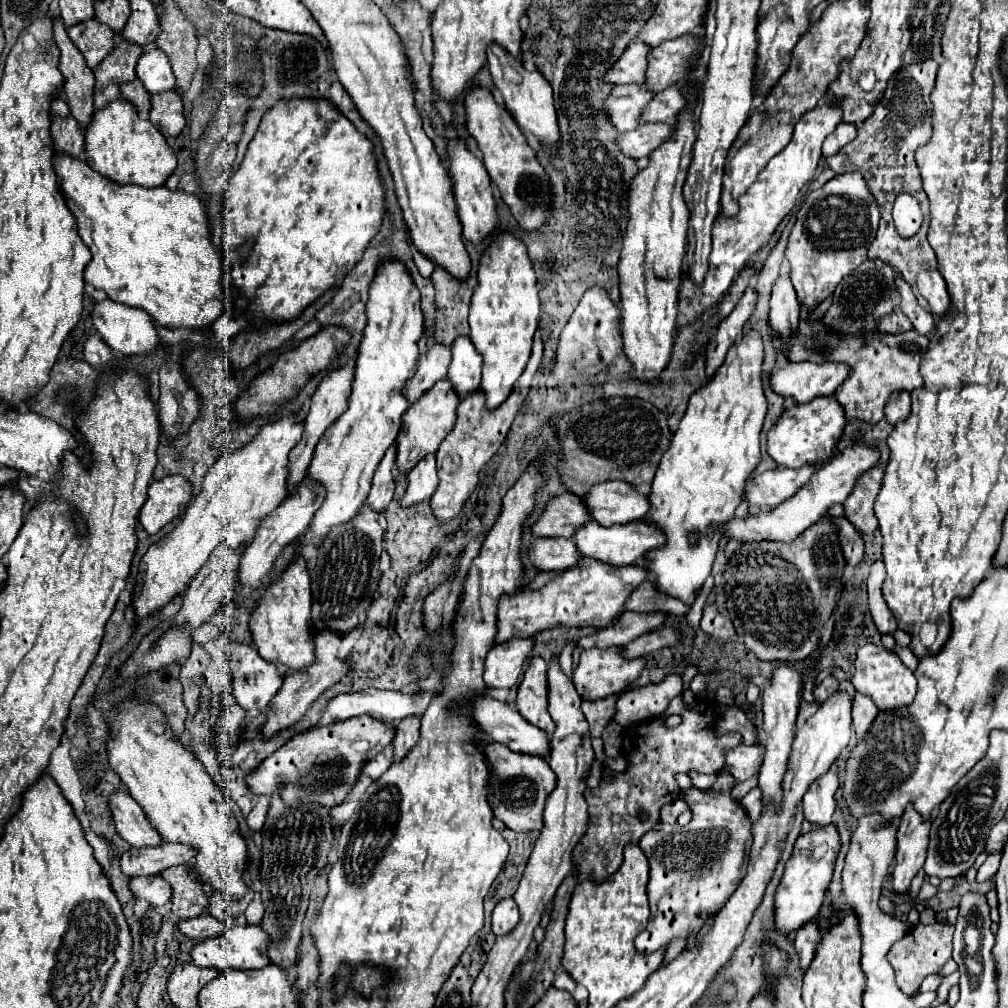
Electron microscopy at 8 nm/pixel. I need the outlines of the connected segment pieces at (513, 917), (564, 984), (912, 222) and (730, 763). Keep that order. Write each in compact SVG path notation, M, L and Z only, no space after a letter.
M511 897L499 901L493 909L493 933L505 935L507 931L511 931L511 927L515 927L515 923L519 923L517 903Z
M560 967L556 971L553 986L557 989L566 990L569 993L572 993L575 990L577 984L571 978L571 976Z
M907 193L899 195L893 205L893 221L899 235L903 237L915 235L917 229L921 227L921 209L919 209L917 199Z
M739 745L735 751L727 751L725 767L735 775L735 781L747 781L759 773L759 767L765 757L763 745Z

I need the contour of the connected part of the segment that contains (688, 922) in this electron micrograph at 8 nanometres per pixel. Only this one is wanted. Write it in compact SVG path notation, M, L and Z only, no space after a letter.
M717 775L715 785L711 787L713 793L699 791L699 789L687 789L683 791L683 799L691 805L693 819L689 825L667 825L661 823L659 827L653 827L643 835L639 841L639 847L643 849L647 861L649 861L649 905L651 905L651 919L645 931L635 939L635 949L639 953L643 951L657 951L667 947L673 939L687 939L689 935L697 935L705 921L715 915L731 897L735 887L741 883L745 871L747 871L747 859L749 859L749 849L753 843L753 833L751 833L751 821L743 807L729 797L731 787L735 785L733 777Z

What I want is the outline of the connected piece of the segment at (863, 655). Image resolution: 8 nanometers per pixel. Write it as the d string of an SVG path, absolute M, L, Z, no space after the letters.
M863 645L857 651L855 675L853 675L851 683L853 683L857 693L869 695L879 711L903 709L903 707L913 703L915 693L917 693L917 681L915 681L913 671L907 669L893 651L887 651L887 649L877 647L877 645Z

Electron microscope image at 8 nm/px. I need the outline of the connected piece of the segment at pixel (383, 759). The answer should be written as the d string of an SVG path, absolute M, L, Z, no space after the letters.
M387 745L375 759L371 759L365 767L363 767L363 773L369 775L371 779L379 779L393 763L393 745Z

